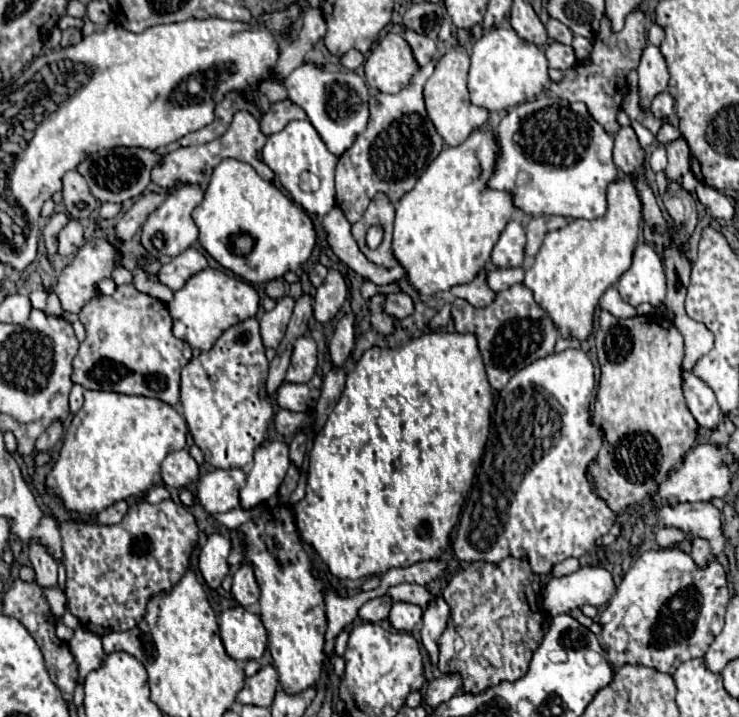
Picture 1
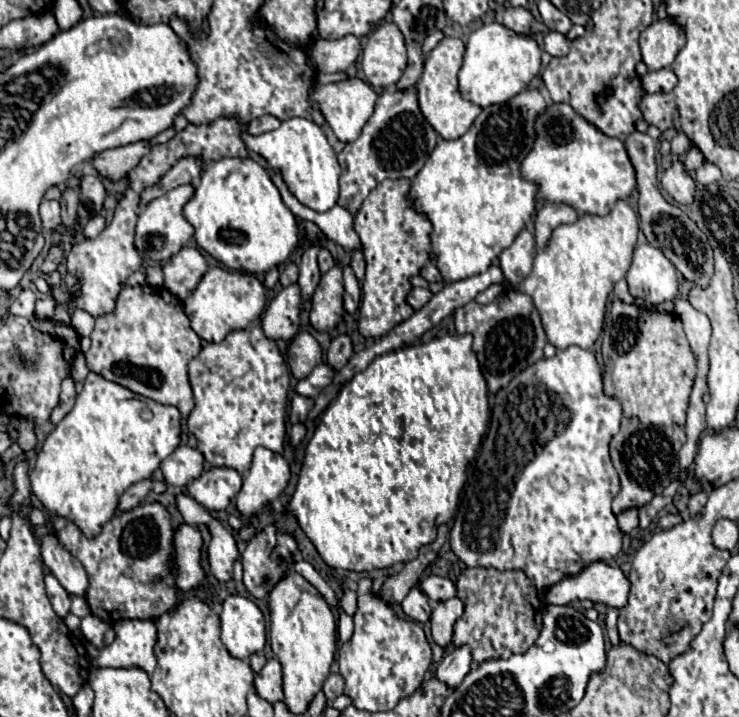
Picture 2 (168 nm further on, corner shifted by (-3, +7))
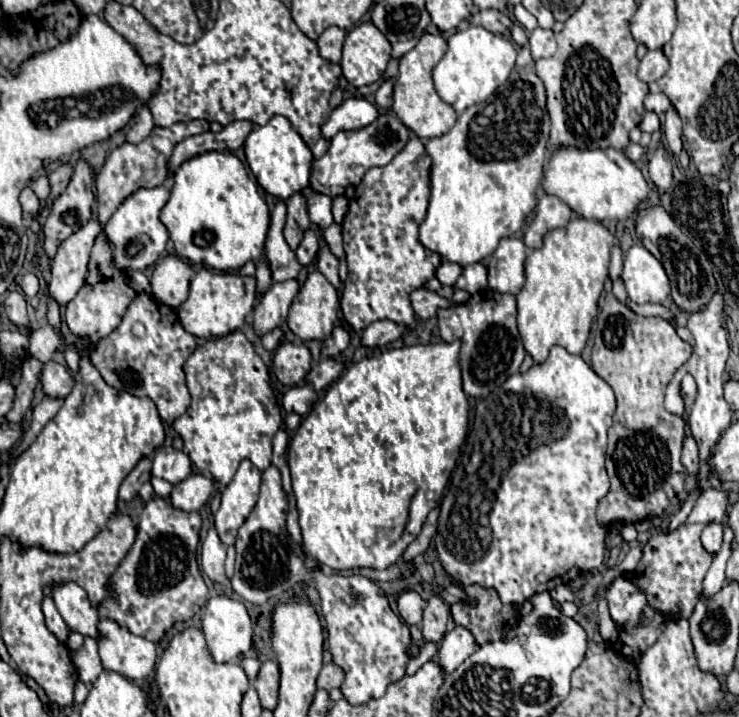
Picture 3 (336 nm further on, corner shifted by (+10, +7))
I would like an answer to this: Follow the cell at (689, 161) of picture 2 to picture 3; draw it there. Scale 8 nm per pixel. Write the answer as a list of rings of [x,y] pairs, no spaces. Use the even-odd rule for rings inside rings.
[[[669,108],[669,110],[665,113],[665,122],[663,124],[663,131],[667,138],[669,149],[674,154],[674,156],[678,157],[681,153],[682,146],[682,121],[679,118],[677,112],[675,112],[675,108]]]

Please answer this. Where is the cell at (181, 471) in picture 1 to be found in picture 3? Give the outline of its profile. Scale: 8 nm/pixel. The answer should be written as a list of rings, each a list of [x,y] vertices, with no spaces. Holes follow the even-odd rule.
[[[161,446],[155,450],[153,456],[153,476],[163,478],[171,484],[177,484],[179,480],[185,480],[191,474],[191,460],[185,452]]]

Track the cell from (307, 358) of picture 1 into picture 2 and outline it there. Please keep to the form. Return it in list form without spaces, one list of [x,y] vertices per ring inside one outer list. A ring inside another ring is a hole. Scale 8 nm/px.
[[[300,332],[292,338],[288,348],[288,366],[292,376],[302,380],[322,362],[322,348],[308,332]]]

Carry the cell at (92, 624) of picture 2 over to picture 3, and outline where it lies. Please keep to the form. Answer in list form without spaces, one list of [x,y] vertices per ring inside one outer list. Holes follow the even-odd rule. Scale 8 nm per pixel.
[[[85,636],[85,642],[75,652],[73,662],[77,666],[79,680],[85,682],[85,684],[91,684],[99,676],[99,672],[103,672],[101,660],[99,660],[99,654],[97,654],[97,642],[95,642],[93,636]]]

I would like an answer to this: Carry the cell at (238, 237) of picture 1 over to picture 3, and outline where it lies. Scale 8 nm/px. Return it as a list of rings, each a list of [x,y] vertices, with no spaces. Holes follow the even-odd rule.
[[[205,152],[181,164],[175,172],[171,198],[161,210],[175,252],[181,258],[215,270],[239,270],[265,252],[271,212],[243,162],[231,152]]]

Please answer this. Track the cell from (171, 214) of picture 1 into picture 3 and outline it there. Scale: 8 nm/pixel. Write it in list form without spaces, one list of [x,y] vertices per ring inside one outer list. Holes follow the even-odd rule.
[[[155,186],[155,188],[141,188],[135,194],[131,194],[111,216],[111,220],[105,226],[107,238],[115,246],[115,264],[123,270],[145,270],[153,266],[159,256],[163,254],[169,234],[165,224],[159,220],[159,214],[163,206],[169,200],[169,188]]]

